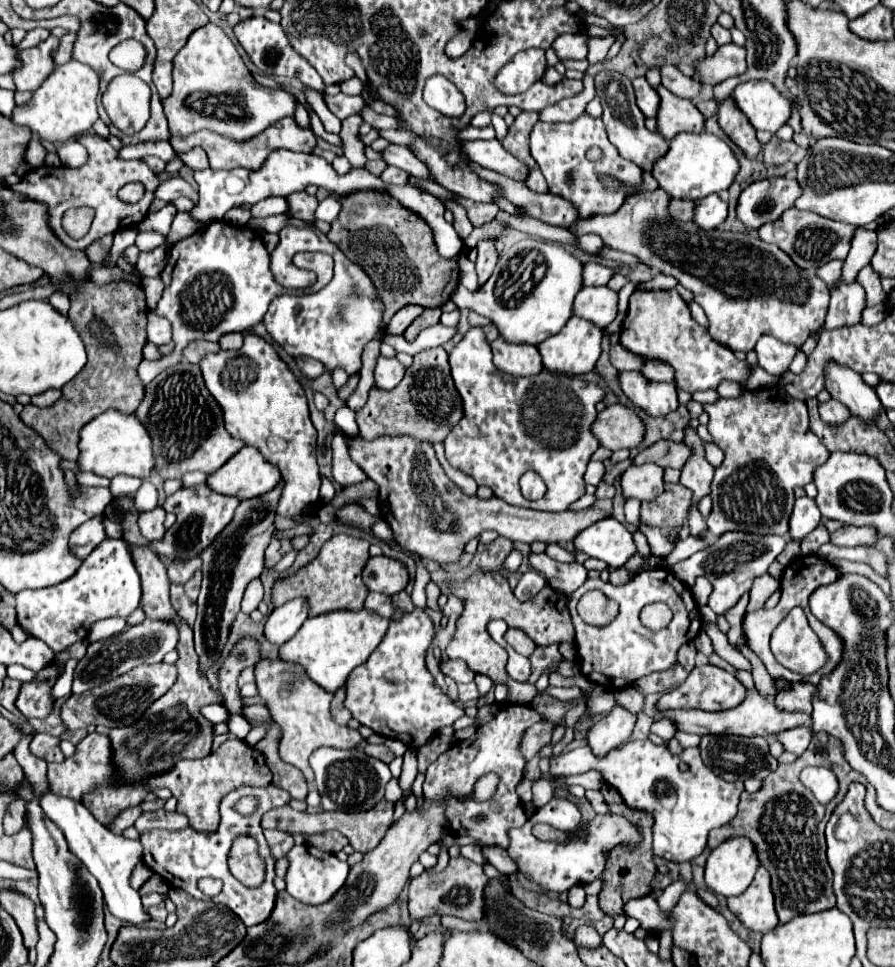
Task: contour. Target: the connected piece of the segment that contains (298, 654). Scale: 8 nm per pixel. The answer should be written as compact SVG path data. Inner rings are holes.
M365 607L359 611L339 609L325 615L309 617L297 631L297 635L289 643L281 645L281 659L299 663L307 671L307 675L317 681L317 685L321 685L329 693L335 693L341 685L345 685L349 673L369 659L369 655L385 637L387 629L389 621Z

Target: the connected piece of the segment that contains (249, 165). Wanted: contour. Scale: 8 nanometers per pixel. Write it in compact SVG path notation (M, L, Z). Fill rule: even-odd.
M283 117L281 121L275 121L269 129L265 129L263 133L247 139L247 141L235 141L229 137L223 137L219 133L213 131L197 131L191 133L187 137L175 137L171 139L171 145L175 151L189 151L193 147L203 147L207 151L211 169L235 169L235 167L245 167L245 169L261 169L261 165L267 161L269 153L277 151L277 149L289 149L289 151L301 151L301 153L311 153L315 149L315 135L311 131L311 127L303 129L297 125L295 117Z

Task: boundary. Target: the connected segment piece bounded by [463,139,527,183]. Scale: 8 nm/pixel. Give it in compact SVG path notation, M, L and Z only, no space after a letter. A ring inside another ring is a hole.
M465 141L463 143L465 153L469 155L469 159L485 169L491 169L499 175L505 175L513 181L525 181L527 179L527 167L525 163L521 163L517 157L513 157L509 151L505 151L505 147L497 141Z

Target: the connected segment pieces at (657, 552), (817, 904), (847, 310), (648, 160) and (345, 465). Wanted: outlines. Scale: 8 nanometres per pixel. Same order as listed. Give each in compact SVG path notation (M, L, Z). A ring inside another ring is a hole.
M640 522L638 530L647 537L651 553L655 556L667 556L675 547L675 545L667 539L667 534L659 528L647 526Z
M813 733L813 743L809 751L801 757L797 757L795 763L779 765L763 783L763 787L757 793L743 793L739 801L737 815L723 827L713 829L709 833L709 847L717 847L721 841L725 841L731 835L745 835L753 841L759 861L765 869L771 873L771 887L775 895L775 907L779 915L779 923L787 923L797 915L805 913L817 913L835 907L835 893L833 893L833 871L825 857L825 823L827 823L827 807L819 803L809 789L803 787L799 781L801 769L815 765L815 767L827 767L831 771L837 771L839 779L839 793L829 803L829 811L835 809L835 805L845 797L847 787L851 781L859 781L863 777L857 773L843 755L843 743L827 733Z
M855 281L855 285L839 285L831 289L831 305L825 319L825 329L839 329L861 323L861 313L865 309L865 291Z
M605 69L595 77L595 89L597 89L597 95L603 105L603 123L605 123L609 141L617 147L617 151L623 159L635 163L637 167L641 167L641 171L653 171L655 161L667 153L669 145L659 133L651 133L645 129L645 123L643 123L645 117L635 103L631 81L617 71Z
M337 433L333 437L331 451L333 451L333 471L331 471L333 483L337 483L339 487L349 487L349 485L363 483L367 479L365 473L347 455L349 453L347 451L347 437L343 433Z

